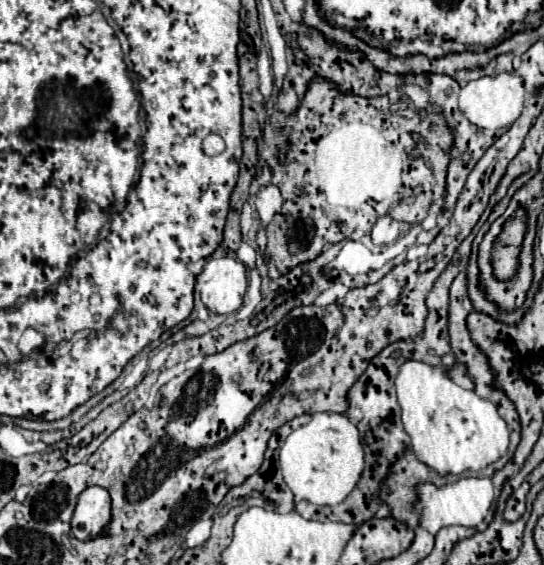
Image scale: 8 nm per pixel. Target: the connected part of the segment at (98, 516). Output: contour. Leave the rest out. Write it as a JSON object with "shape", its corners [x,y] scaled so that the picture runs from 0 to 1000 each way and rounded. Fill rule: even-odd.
{"shape":[[[169,860],[143,878],[143,896],[132,913],[132,945],[158,959],[191,942],[206,920],[202,874],[195,864]]]}

